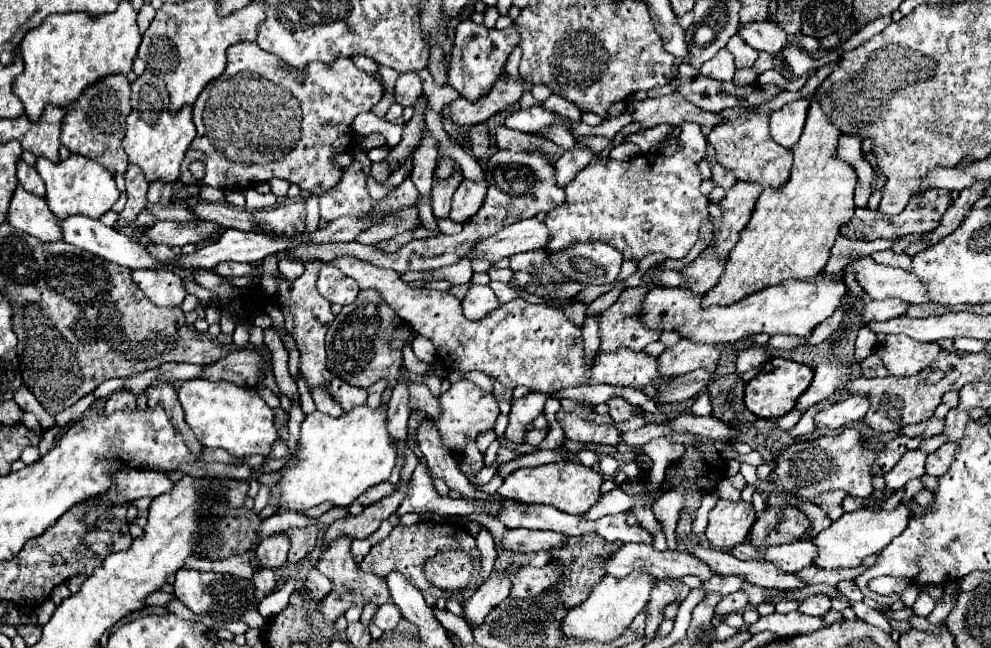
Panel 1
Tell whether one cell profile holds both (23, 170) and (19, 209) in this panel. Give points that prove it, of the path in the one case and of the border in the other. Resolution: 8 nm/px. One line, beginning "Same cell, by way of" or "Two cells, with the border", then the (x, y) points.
Two cells, with the border (18, 183), (21, 183), (23, 189), (25, 189), (25, 191), (29, 191), (29, 193), (34, 193), (35, 195), (41, 197), (45, 196)

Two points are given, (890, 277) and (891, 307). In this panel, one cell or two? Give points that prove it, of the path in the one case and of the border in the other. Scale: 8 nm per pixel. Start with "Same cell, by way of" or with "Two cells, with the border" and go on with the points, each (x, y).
Two cells, with the border (870, 299), (883, 300), (887, 297), (898, 297), (910, 304)

